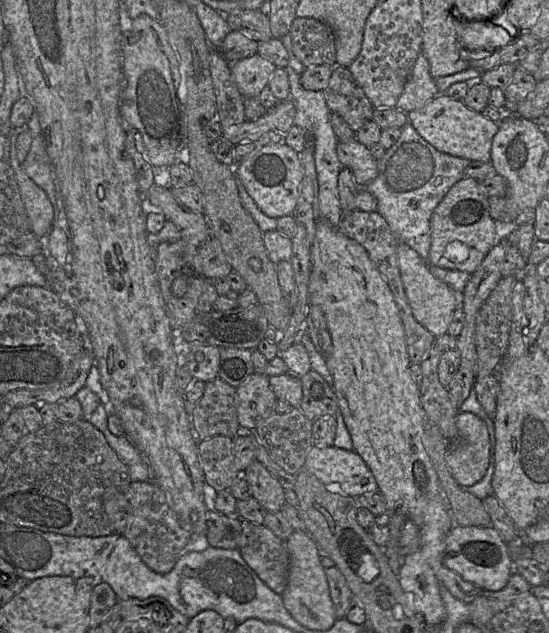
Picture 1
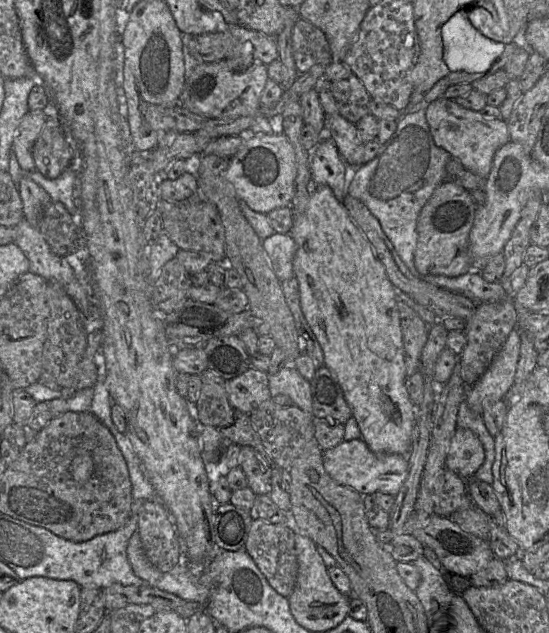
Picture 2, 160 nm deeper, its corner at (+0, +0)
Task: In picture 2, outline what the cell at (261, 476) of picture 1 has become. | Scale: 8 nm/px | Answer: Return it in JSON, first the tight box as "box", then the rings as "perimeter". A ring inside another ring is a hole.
{"box":[238,446,271,495],"perimeter":[[[241,446],[238,463],[246,476],[247,487],[256,495],[268,495],[271,467],[263,455],[250,446]]]}

